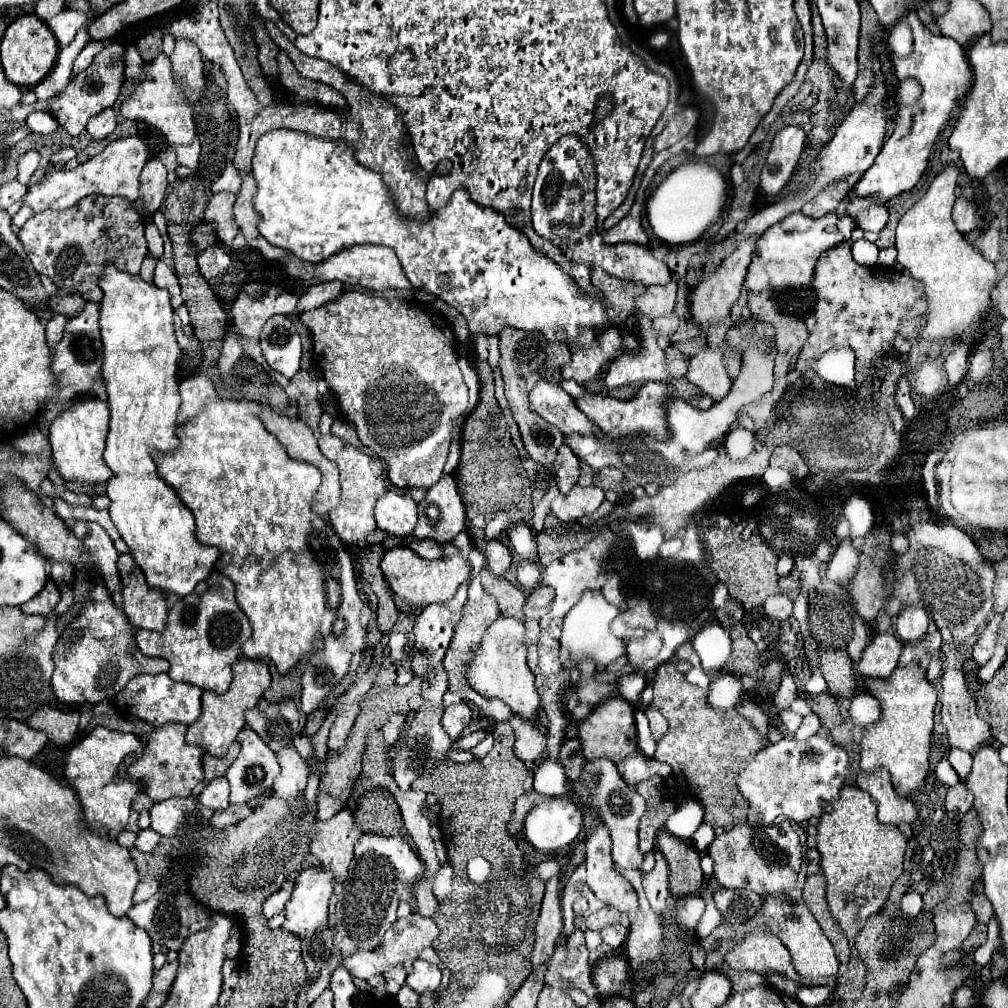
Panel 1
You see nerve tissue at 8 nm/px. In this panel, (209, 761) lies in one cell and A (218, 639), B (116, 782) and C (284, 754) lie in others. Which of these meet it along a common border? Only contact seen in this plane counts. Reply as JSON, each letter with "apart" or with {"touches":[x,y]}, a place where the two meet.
{"A":"apart","B":"apart","C":"apart"}

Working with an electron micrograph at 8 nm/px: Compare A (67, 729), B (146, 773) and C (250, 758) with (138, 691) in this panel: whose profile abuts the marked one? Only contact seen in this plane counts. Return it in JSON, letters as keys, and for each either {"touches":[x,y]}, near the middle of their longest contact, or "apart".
{"A":"apart","B":{"touches":[171,722]},"C":"apart"}

